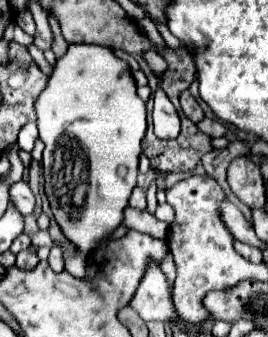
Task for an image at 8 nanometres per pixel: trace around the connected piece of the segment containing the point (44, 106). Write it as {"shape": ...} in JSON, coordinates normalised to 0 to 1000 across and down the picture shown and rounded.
{"shape":[[[261,131],[254,154],[216,172],[172,267],[134,297],[142,386],[164,421],[164,534],[194,635],[239,700],[328,760],[455,665],[463,617],[507,552],[522,421],[545,392],[545,315],[507,279],[507,243],[463,178],[433,172],[396,136]]]}

